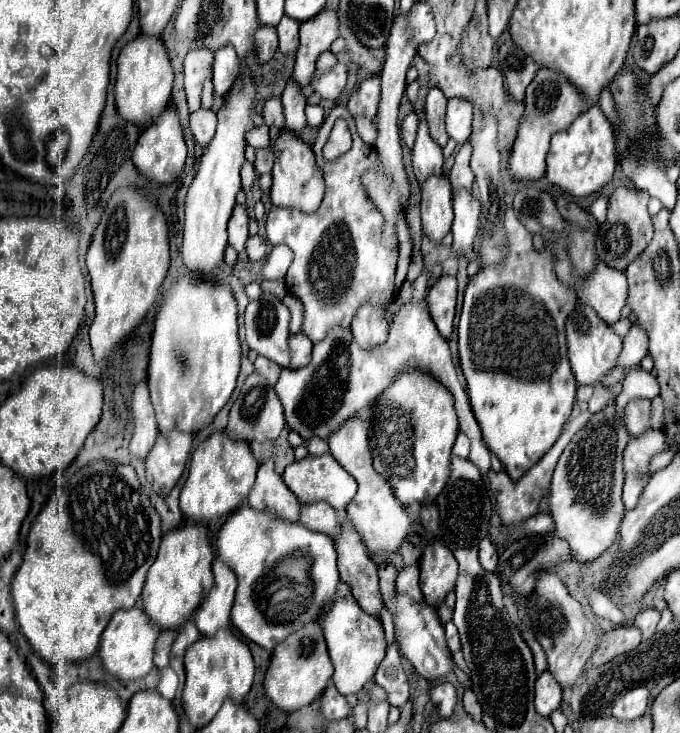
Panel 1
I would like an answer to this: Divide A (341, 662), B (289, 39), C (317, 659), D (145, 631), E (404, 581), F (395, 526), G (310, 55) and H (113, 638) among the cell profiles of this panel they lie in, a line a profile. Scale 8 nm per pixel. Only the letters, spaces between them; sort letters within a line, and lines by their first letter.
A
B
C
D H
E
F
G

